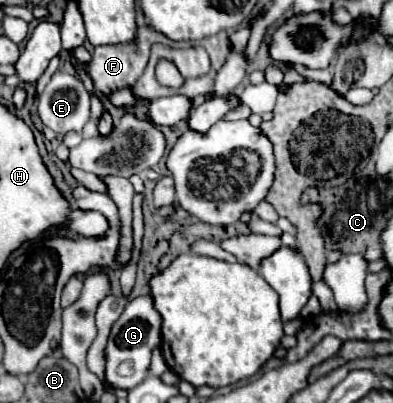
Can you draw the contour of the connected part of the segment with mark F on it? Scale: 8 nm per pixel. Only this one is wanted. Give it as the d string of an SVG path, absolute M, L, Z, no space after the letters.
M142 27L138 29L136 33L136 39L138 39L138 45L130 45L130 43L120 43L120 45L98 45L92 53L92 61L86 65L86 73L90 75L92 83L94 83L94 89L96 93L102 93L102 95L108 95L112 93L114 89L120 89L120 87L132 87L136 83L136 79L140 77L140 73L144 71L146 63L148 63L148 57L150 57L150 47L154 43L164 43L168 47L188 47L190 43L174 43L170 39L166 39L164 35L152 31L150 27Z

